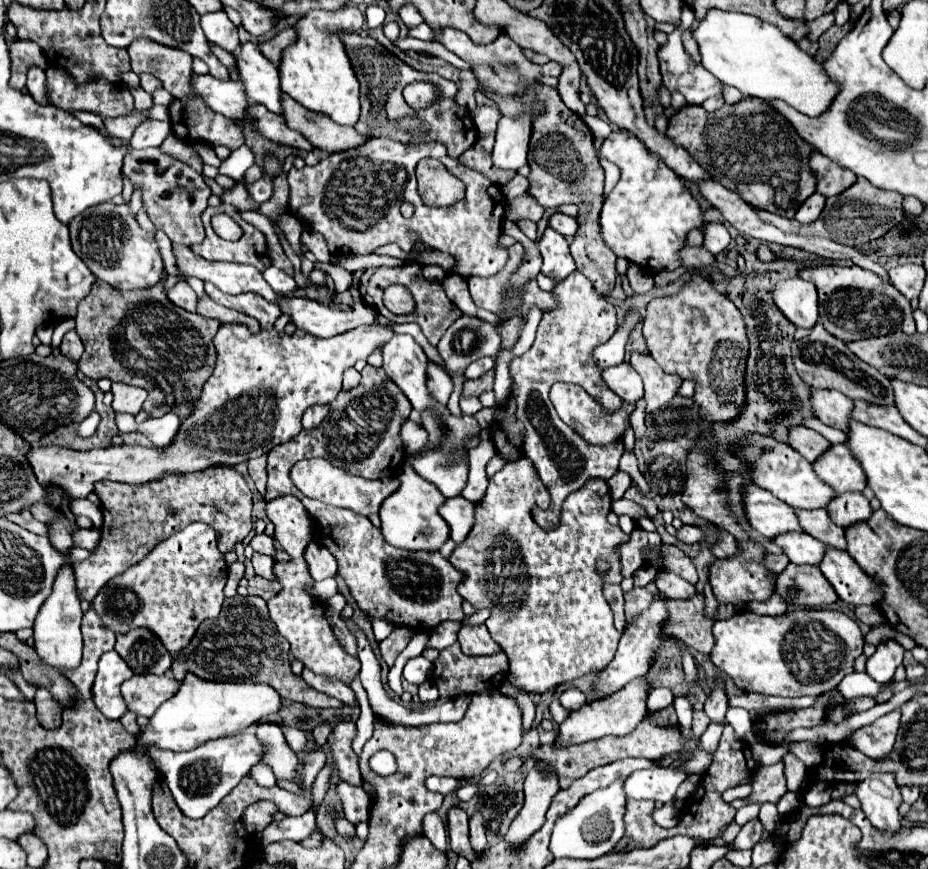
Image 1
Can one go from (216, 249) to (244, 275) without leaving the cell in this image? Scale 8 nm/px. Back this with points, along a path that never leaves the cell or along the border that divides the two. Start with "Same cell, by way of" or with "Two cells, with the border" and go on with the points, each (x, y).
Two cells, with the border (189, 247), (196, 256), (200, 256), (204, 260), (246, 264), (247, 266), (258, 268), (263, 273)

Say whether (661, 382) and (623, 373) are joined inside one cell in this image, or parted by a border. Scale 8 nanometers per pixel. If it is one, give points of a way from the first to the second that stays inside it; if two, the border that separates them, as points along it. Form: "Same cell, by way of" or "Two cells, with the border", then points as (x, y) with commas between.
Two cells, with the border (630, 363), (634, 367), (634, 370), (636, 370), (636, 372), (638, 372), (638, 374), (640, 374), (640, 376), (642, 377), (644, 387), (643, 398)

